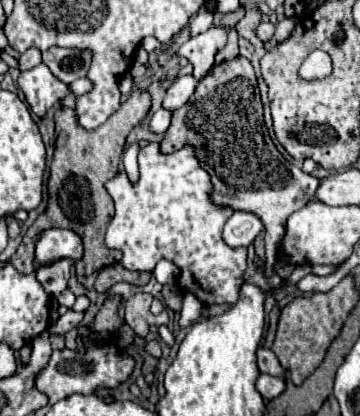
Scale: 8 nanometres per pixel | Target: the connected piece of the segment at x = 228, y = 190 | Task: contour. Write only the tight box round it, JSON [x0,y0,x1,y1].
[159,56,319,276]

